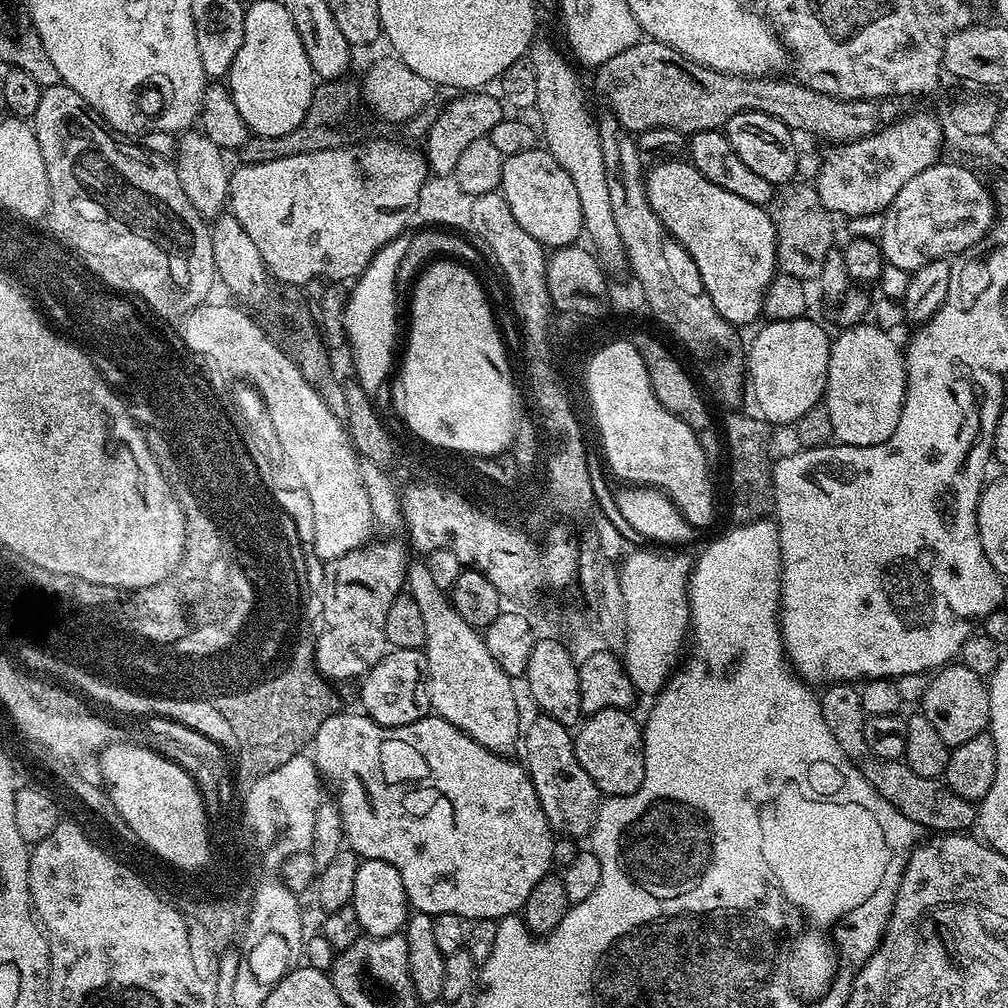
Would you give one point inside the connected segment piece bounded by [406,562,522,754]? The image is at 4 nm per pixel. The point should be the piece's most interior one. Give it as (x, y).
(468, 689)

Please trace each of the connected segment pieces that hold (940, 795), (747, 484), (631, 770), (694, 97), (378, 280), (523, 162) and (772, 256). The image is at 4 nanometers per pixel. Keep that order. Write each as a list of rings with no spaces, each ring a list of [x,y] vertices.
[[[832,682],[820,696],[820,709],[822,718],[826,718],[826,726],[830,726],[830,734],[834,734],[834,742],[842,746],[842,754],[850,758],[850,762],[855,764],[866,782],[890,802],[910,822],[914,822],[921,830],[927,830],[932,834],[947,834],[950,832],[964,832],[971,829],[976,823],[977,805],[971,800],[958,798],[954,790],[950,790],[943,779],[922,778],[922,774],[914,774],[903,759],[887,760],[878,758],[866,746],[866,734],[864,733],[864,707],[860,697],[860,688],[852,682]]]
[[[740,410],[732,412],[724,418],[724,434],[730,456],[730,492],[732,502],[730,510],[733,521],[748,524],[750,521],[767,517],[774,508],[772,457],[770,458],[771,425],[763,417],[750,416]]]
[[[622,708],[598,710],[579,725],[580,733],[577,731],[574,736],[582,770],[594,778],[594,786],[598,786],[605,797],[633,796],[642,786],[642,778],[646,774],[644,729],[641,721],[636,721],[632,714]]]
[[[651,38],[641,39],[639,44],[622,50],[622,54],[614,54],[605,64],[595,69],[596,92],[605,100],[607,111],[613,112],[622,122],[627,132],[639,134],[651,128],[669,128],[685,134],[693,132],[714,132],[723,129],[724,125],[734,118],[734,114],[743,112],[761,112],[778,118],[787,128],[797,133],[809,132],[812,136],[820,136],[834,144],[848,143],[876,132],[886,124],[891,124],[901,115],[901,104],[897,99],[882,100],[844,100],[836,96],[822,94],[795,79],[776,80],[769,76],[731,76],[713,68],[702,66],[690,58],[686,58],[678,50],[666,46]]]
[[[403,232],[391,239],[386,246],[376,252],[366,270],[357,277],[349,291],[344,328],[347,330],[347,343],[352,348],[354,376],[357,384],[371,395],[391,377],[394,346],[398,334],[398,310],[396,308],[396,283],[398,267],[402,264],[403,255],[410,246],[410,234]]]
[[[537,146],[507,157],[502,166],[499,191],[503,192],[506,202],[510,202],[510,210],[518,226],[522,226],[522,230],[526,230],[526,234],[544,245],[545,249],[565,248],[567,244],[575,244],[581,239],[584,223],[582,205],[578,202],[578,189],[574,187],[570,174],[566,174],[566,170],[562,170],[562,166],[558,166],[558,162],[543,147]]]
[[[684,158],[665,160],[662,164],[649,167],[646,183],[648,201],[654,214],[658,214],[668,233],[688,251],[690,258],[694,258],[694,266],[698,266],[698,274],[702,274],[706,294],[710,302],[714,302],[714,310],[718,310],[726,323],[733,326],[752,324],[756,319],[761,319],[764,295],[778,272],[776,231],[768,217],[767,207],[746,202],[746,198],[738,198],[738,194],[730,194],[730,190],[714,186],[714,182],[702,178],[699,170]]]

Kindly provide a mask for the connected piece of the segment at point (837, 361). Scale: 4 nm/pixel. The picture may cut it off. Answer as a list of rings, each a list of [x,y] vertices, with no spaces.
[[[861,322],[845,327],[841,336],[831,341],[830,362],[828,363],[828,381],[824,387],[822,406],[830,414],[832,435],[840,444],[849,444],[855,448],[878,446],[894,434],[898,418],[902,418],[904,401],[904,381],[908,371],[904,369],[901,345],[896,345],[880,328],[869,322]]]

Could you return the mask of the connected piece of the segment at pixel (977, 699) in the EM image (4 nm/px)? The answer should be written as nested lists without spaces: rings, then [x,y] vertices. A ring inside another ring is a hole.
[[[949,662],[929,679],[918,708],[949,749],[962,746],[962,742],[970,742],[970,738],[988,731],[990,698],[985,677],[974,674],[964,664]]]

